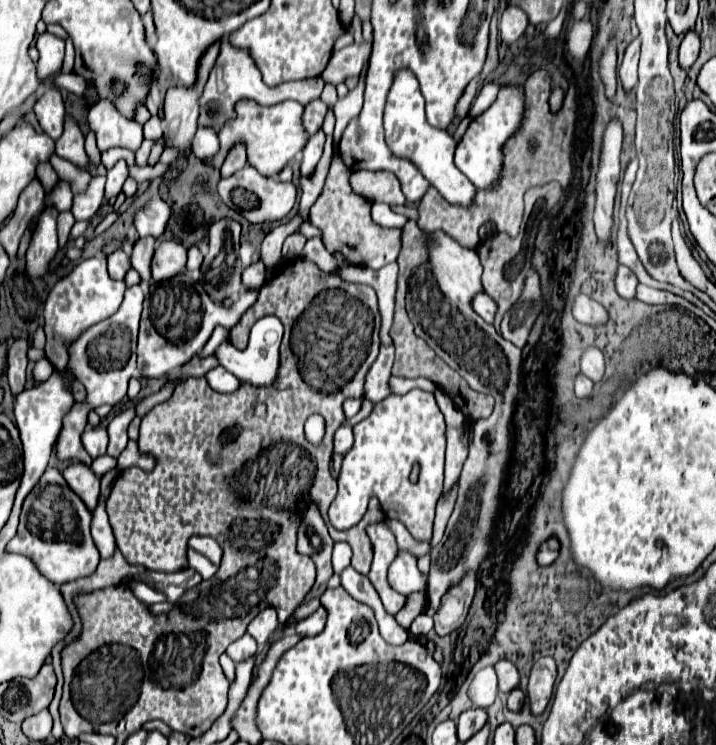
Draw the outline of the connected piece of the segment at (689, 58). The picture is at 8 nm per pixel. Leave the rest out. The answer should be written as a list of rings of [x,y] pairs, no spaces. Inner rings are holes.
[[[690,30],[684,36],[682,44],[680,44],[680,58],[678,58],[680,60],[680,68],[688,70],[696,62],[698,52],[700,52],[700,38],[698,38],[698,34],[694,30]]]

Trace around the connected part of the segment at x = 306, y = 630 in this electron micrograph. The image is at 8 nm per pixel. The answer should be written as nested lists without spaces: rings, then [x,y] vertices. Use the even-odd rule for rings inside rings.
[[[320,606],[314,614],[310,614],[308,618],[304,618],[296,624],[296,632],[302,634],[302,636],[316,636],[324,630],[326,618],[328,618],[328,612],[326,612],[324,606]]]

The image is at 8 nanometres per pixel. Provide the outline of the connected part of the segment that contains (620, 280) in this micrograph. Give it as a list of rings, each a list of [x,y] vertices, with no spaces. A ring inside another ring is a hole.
[[[618,266],[618,274],[616,274],[618,294],[626,300],[632,300],[636,296],[636,286],[638,286],[638,278],[634,276],[634,272],[626,266]]]

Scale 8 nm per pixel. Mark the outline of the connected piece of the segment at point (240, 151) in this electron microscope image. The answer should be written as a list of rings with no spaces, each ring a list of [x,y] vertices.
[[[234,144],[234,146],[228,150],[228,156],[226,156],[226,160],[224,160],[222,168],[220,168],[222,178],[232,176],[236,170],[244,168],[246,164],[248,164],[248,160],[246,160],[246,148],[244,148],[244,144]]]

